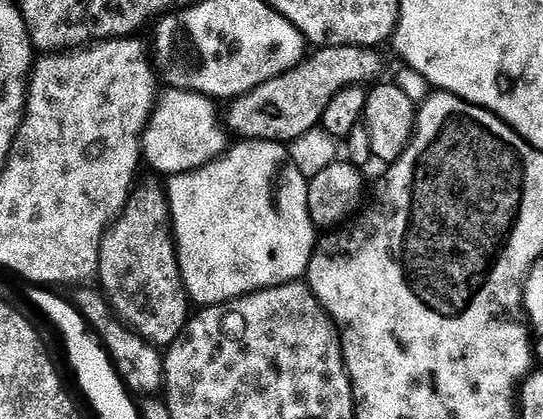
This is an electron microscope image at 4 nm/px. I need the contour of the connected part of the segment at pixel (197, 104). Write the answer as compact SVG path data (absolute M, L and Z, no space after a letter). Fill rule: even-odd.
M165 91L152 109L142 139L142 160L165 177L179 172L192 172L220 159L229 147L222 116L216 113L217 105L209 97L188 91Z

